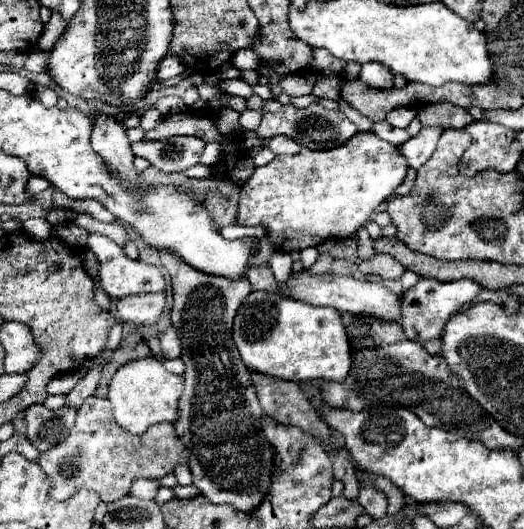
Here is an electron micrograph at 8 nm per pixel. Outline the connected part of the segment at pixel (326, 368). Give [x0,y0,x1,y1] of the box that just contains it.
[233,292,351,382]

